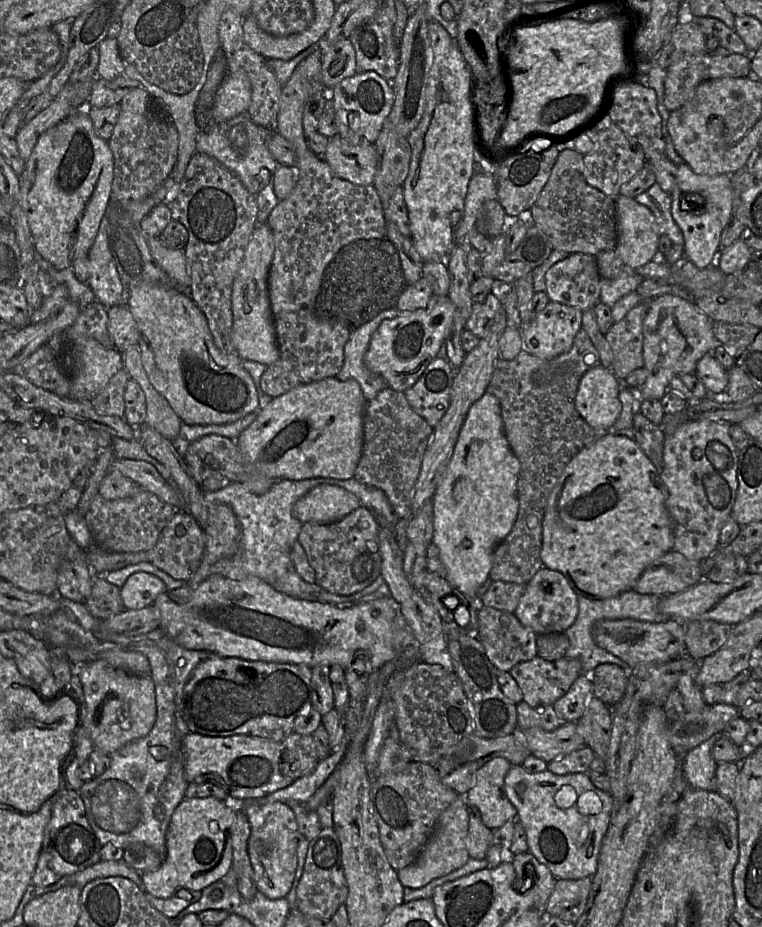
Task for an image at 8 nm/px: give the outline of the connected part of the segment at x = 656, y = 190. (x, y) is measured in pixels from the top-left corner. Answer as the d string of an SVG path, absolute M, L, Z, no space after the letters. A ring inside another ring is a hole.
M658 183L634 198L636 202L650 209L659 228L659 235L667 235L674 244L684 247L683 233L671 213L670 195Z

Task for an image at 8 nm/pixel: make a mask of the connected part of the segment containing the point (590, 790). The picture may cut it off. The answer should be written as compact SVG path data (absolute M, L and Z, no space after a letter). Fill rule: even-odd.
M511 765L504 786L525 830L528 851L557 879L592 878L614 811L611 794L596 788L587 773L529 772L522 765Z

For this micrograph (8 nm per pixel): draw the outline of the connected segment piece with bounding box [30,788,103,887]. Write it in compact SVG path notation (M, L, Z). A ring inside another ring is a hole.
M72 788L62 793L52 807L51 818L45 828L44 838L35 872L30 884L45 887L63 876L79 872L101 860L100 843L85 812L79 793Z

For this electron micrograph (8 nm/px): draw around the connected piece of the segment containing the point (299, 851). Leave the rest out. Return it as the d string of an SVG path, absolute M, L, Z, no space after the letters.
M294 800L286 802L295 814L298 829L298 843L296 848L297 866L291 889L296 890L304 869L304 863L310 841L321 831L318 814L316 811L308 810L306 805Z

